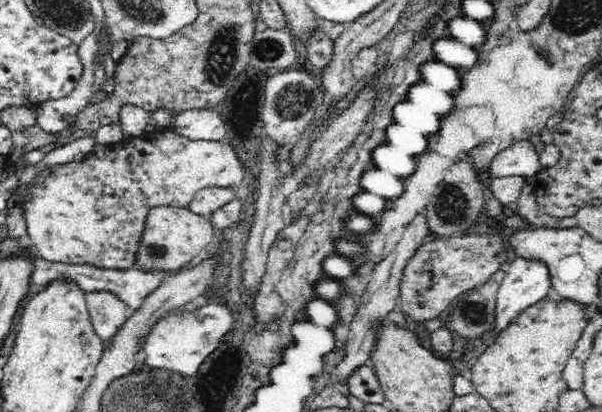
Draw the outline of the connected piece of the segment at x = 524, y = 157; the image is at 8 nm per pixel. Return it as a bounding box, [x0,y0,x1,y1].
[489,139,543,180]

